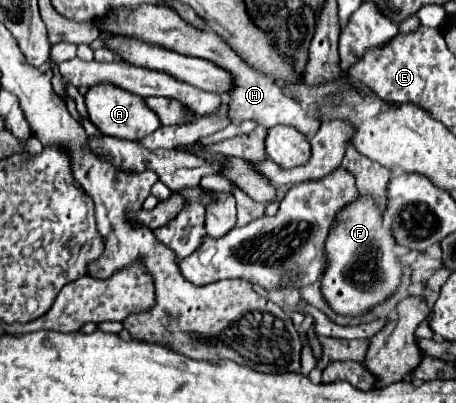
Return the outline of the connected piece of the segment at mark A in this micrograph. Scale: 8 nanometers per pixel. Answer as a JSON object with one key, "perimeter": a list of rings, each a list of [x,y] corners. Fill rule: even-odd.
{"perimeter":[[[99,82],[91,86],[89,92],[85,94],[85,102],[87,102],[89,120],[97,126],[101,134],[107,134],[107,136],[125,138],[125,140],[141,140],[161,126],[157,114],[145,104],[141,96],[125,92],[119,86],[113,86],[111,82]]]}

